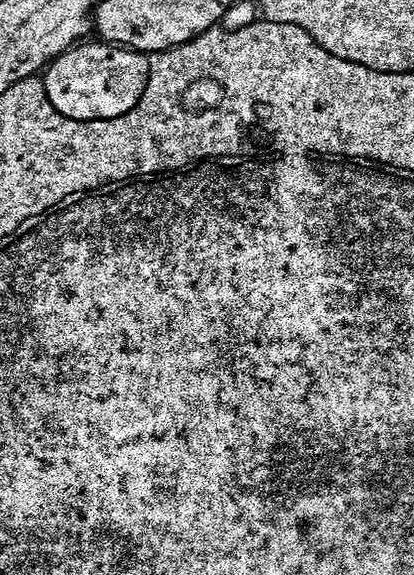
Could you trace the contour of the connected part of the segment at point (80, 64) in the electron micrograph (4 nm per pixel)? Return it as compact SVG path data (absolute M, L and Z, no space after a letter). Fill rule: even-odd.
M80 43L67 53L61 54L54 63L47 66L41 79L45 83L45 91L49 95L49 103L61 115L74 121L108 121L125 116L137 107L137 103L145 95L145 87L151 74L151 57L146 53L138 53L136 49L125 49L122 45Z

